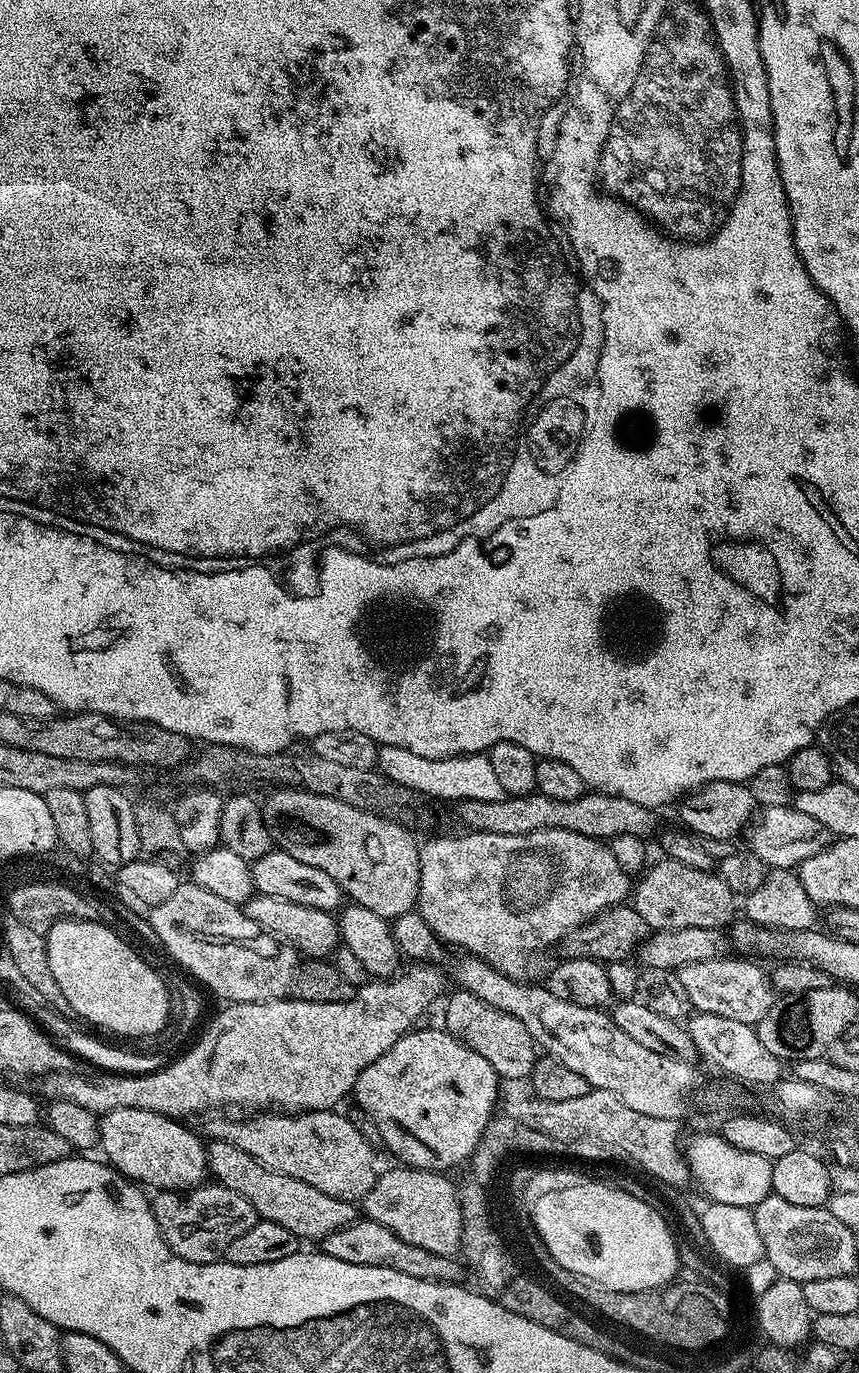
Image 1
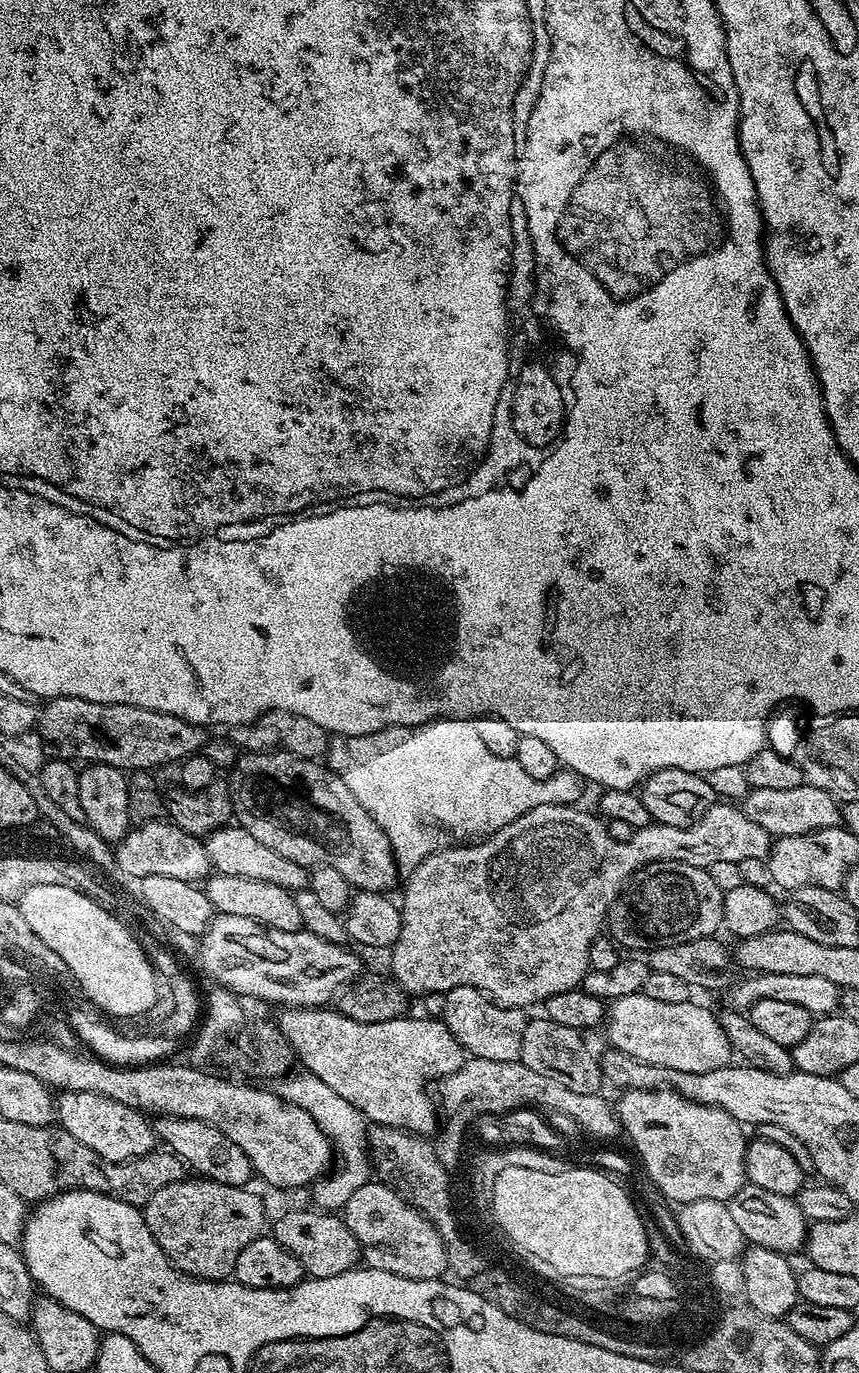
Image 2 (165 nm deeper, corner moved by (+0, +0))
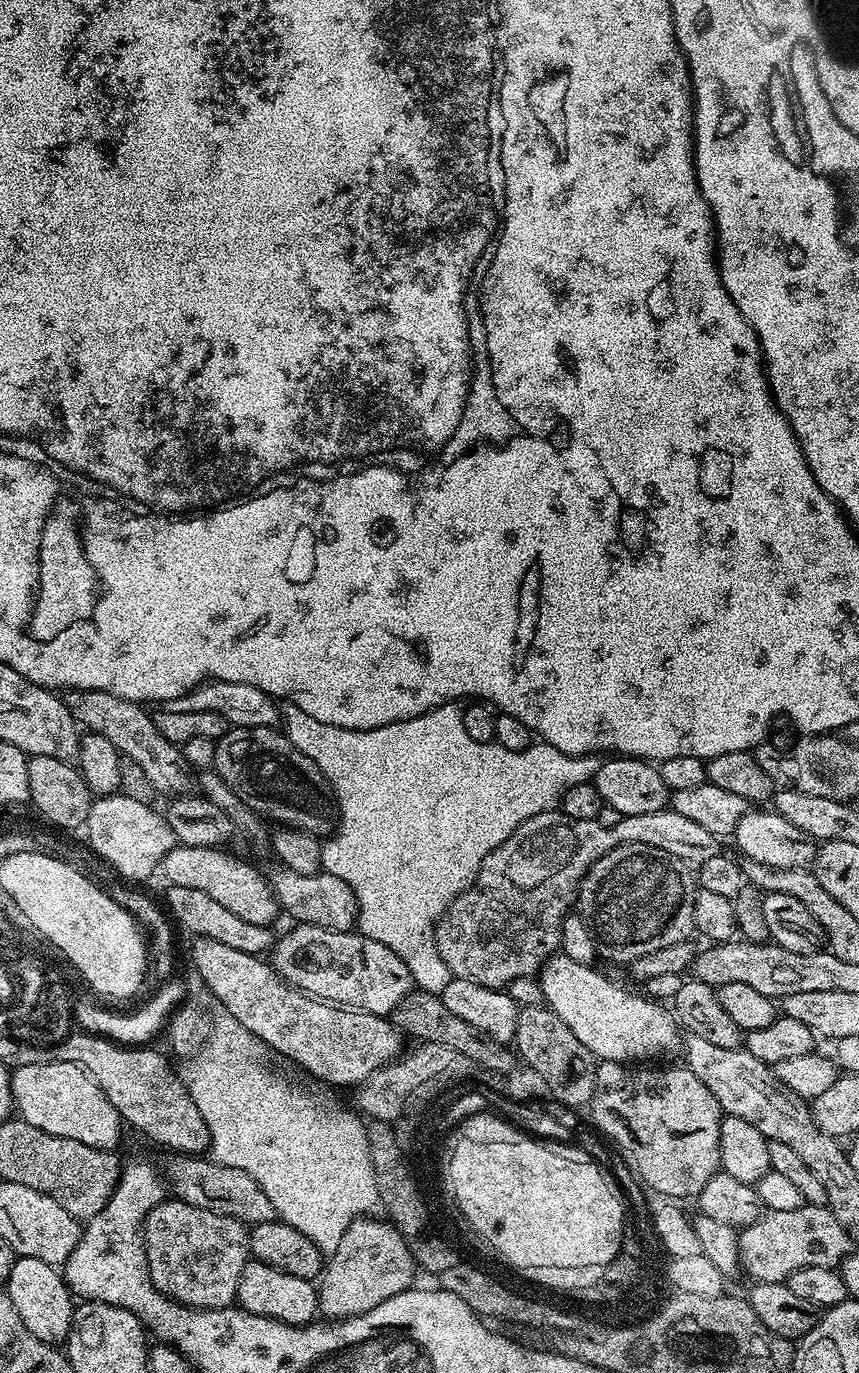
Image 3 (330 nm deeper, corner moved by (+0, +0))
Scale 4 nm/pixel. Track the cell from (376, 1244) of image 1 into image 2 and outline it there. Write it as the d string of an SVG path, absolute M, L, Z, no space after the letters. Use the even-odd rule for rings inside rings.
M328 1210L312 1212L284 1212L270 1228L270 1235L277 1240L298 1262L302 1262L305 1273L311 1279L334 1278L343 1272L351 1272L361 1263L362 1253L358 1238L346 1226L346 1222Z

